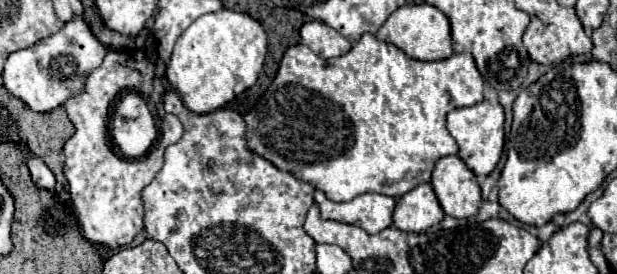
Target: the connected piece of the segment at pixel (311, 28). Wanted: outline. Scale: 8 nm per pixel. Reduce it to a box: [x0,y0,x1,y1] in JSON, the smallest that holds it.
[300,20,352,58]

